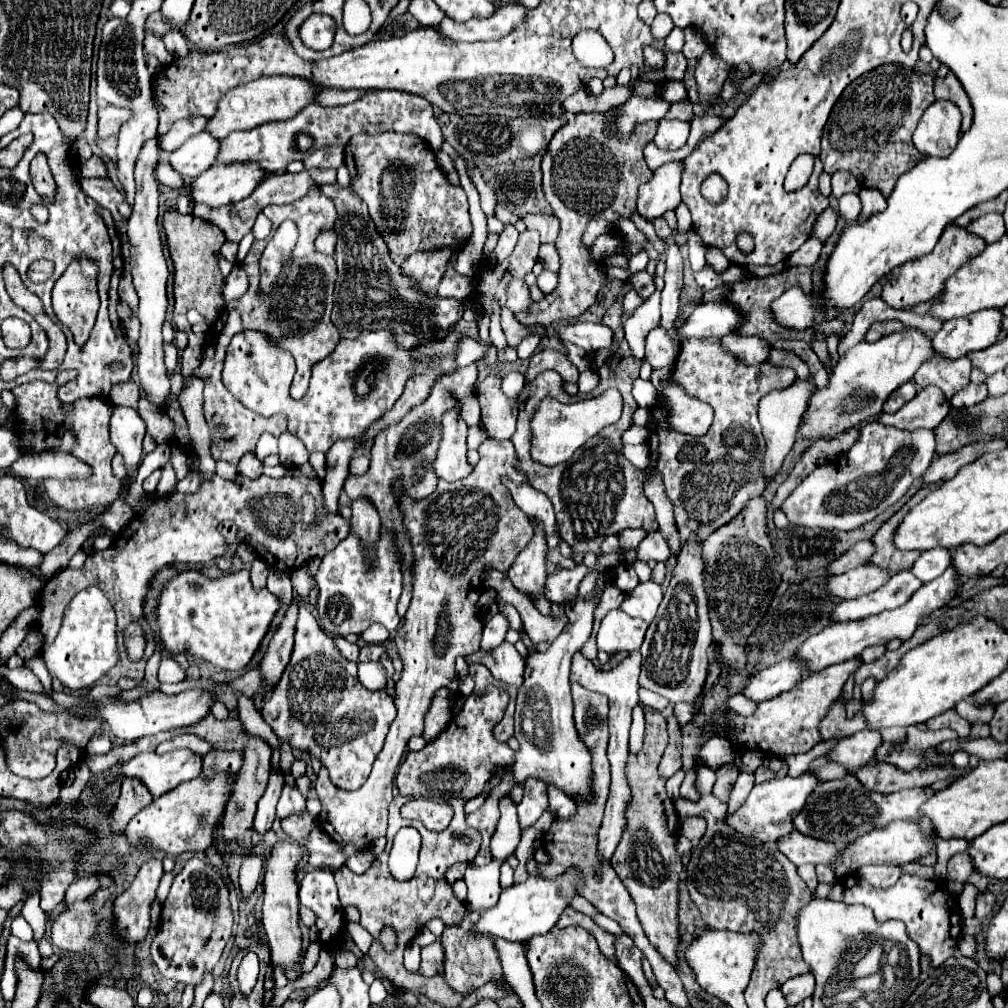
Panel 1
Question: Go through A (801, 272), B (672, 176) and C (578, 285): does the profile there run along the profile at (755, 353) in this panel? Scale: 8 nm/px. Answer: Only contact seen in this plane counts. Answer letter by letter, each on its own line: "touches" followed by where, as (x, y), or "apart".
A: touches (754, 335)
B: apart
C: apart

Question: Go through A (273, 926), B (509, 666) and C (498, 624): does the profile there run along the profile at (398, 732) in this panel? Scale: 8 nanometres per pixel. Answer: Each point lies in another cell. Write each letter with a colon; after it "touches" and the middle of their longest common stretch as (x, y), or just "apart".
A: touches (336, 843)
B: touches (471, 653)
C: touches (482, 637)

